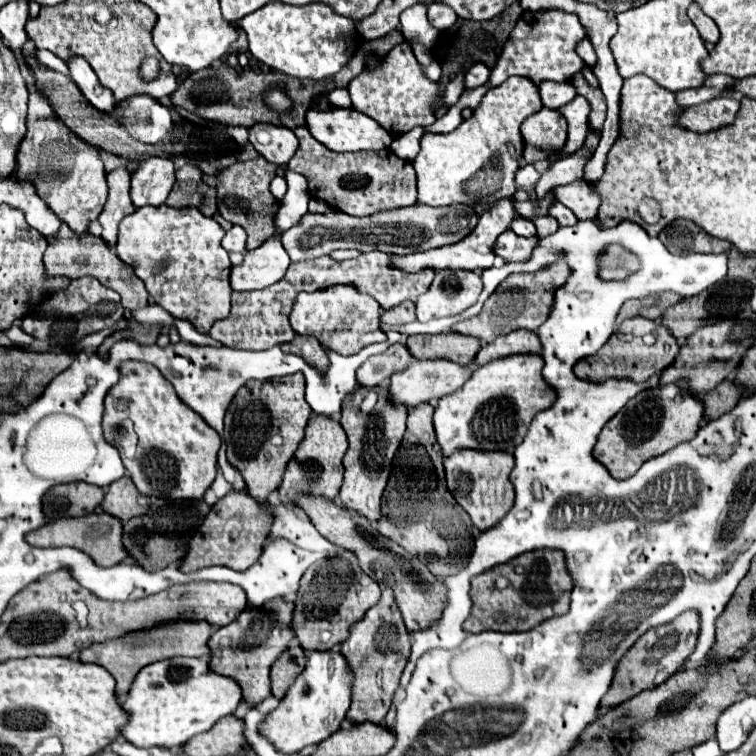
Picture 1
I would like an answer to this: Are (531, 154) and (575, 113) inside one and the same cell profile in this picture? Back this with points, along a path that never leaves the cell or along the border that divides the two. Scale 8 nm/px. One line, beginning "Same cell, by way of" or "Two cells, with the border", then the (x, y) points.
Two cells, with the border (547, 159), (552, 156), (553, 152), (562, 150), (567, 141), (567, 123), (560, 110)

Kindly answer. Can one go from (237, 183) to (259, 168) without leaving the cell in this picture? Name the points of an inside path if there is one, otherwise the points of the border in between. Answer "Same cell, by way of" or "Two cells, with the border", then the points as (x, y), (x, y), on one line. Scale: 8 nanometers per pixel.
Same cell, by way of (253, 165)

